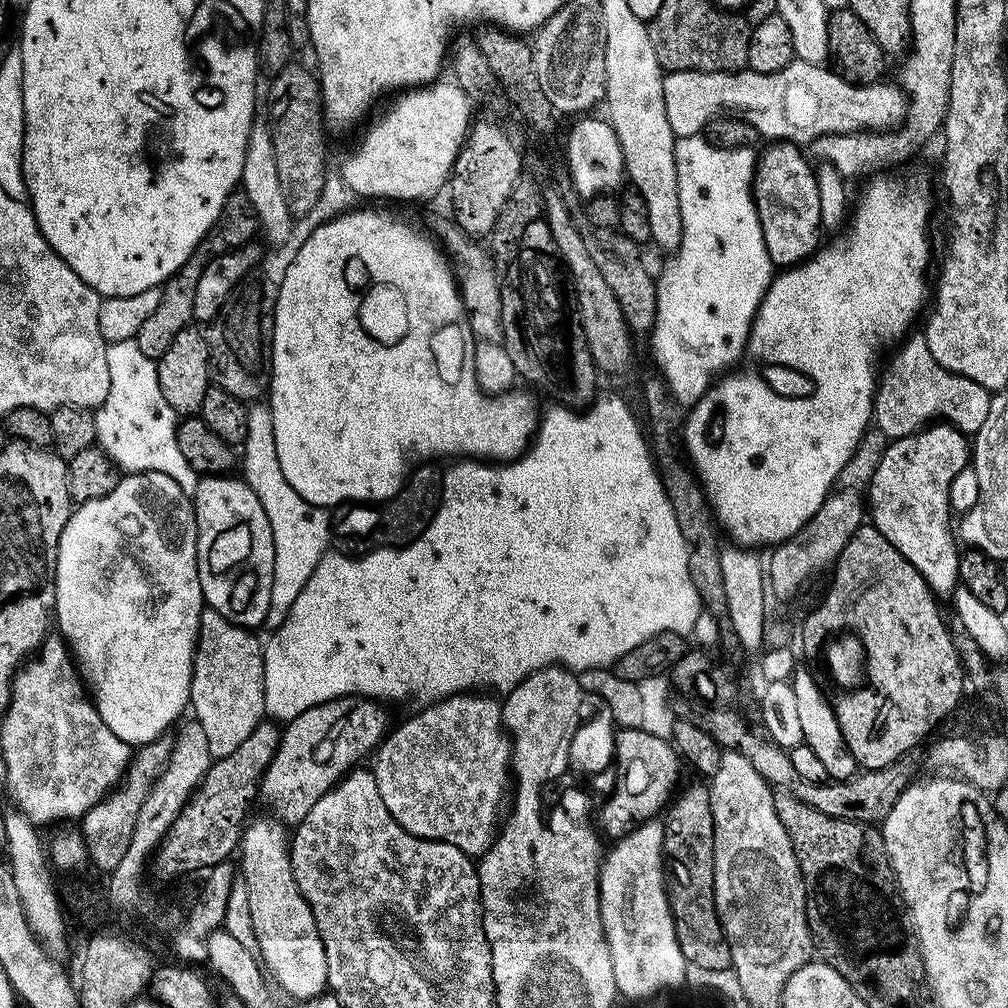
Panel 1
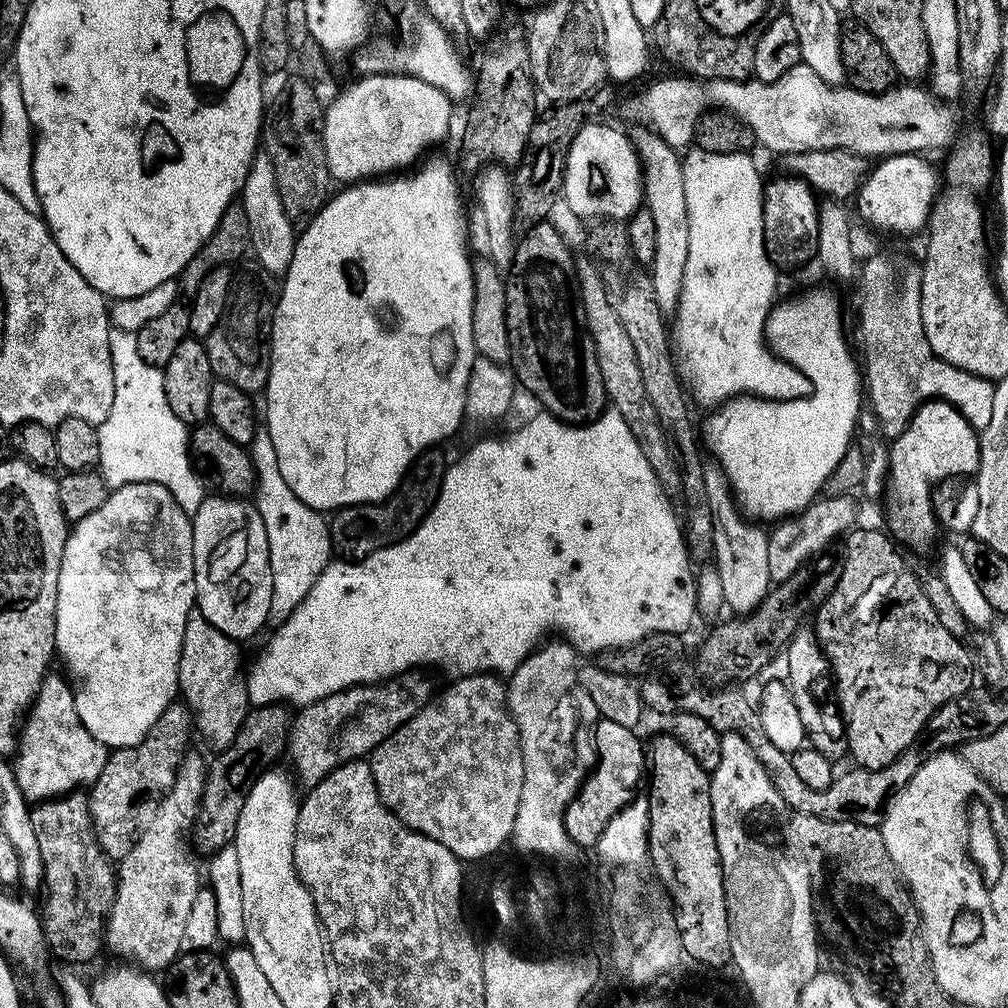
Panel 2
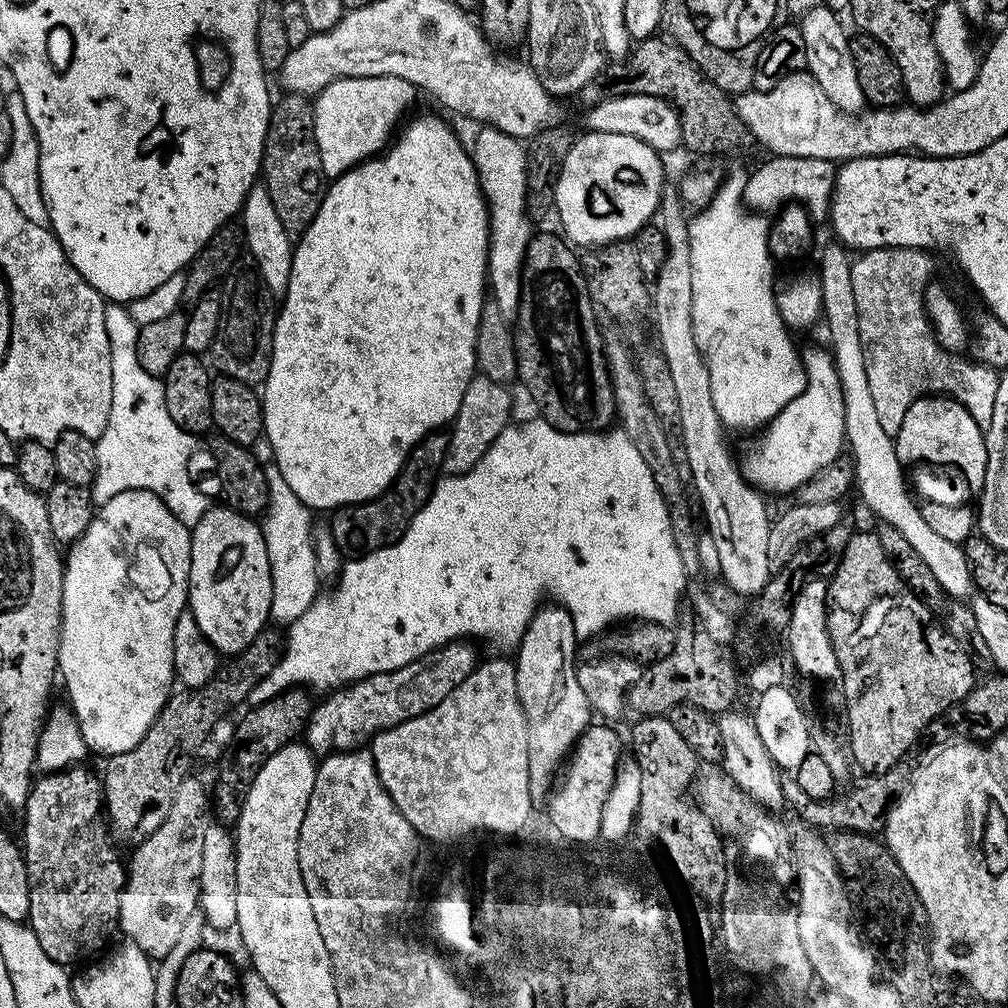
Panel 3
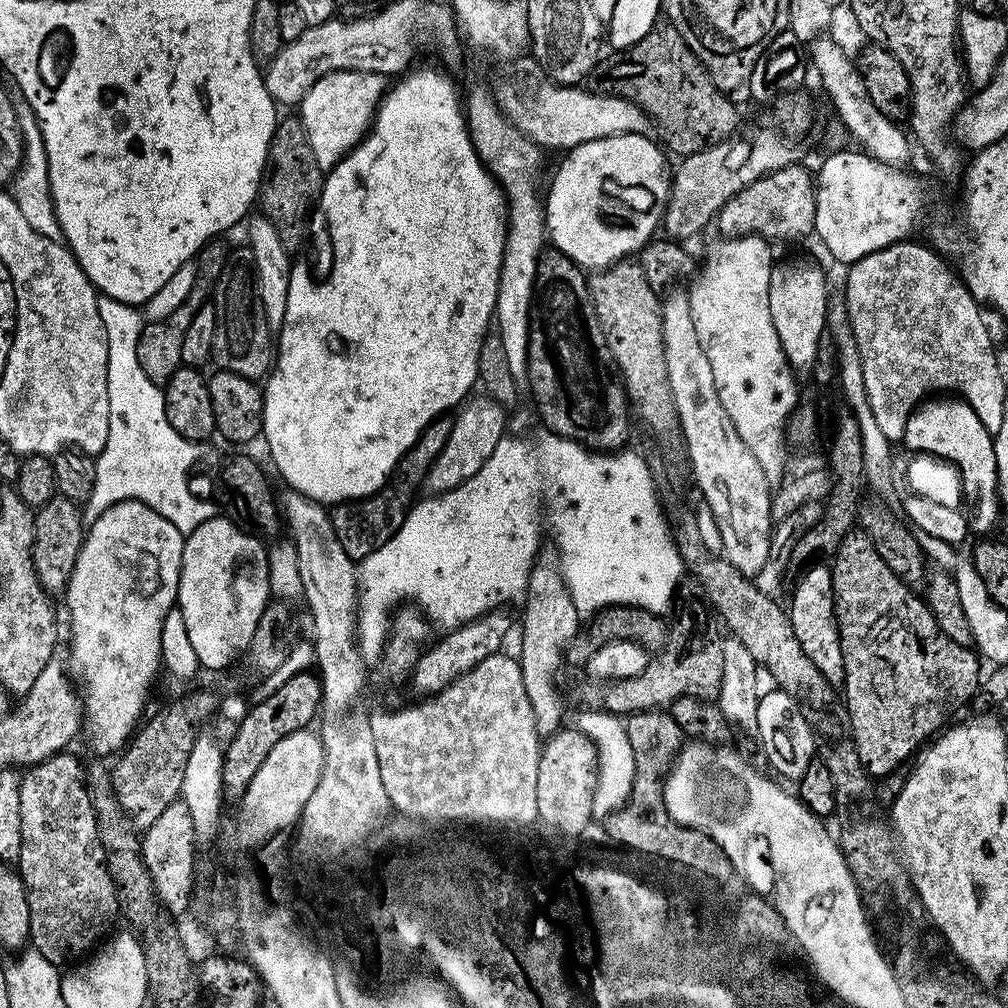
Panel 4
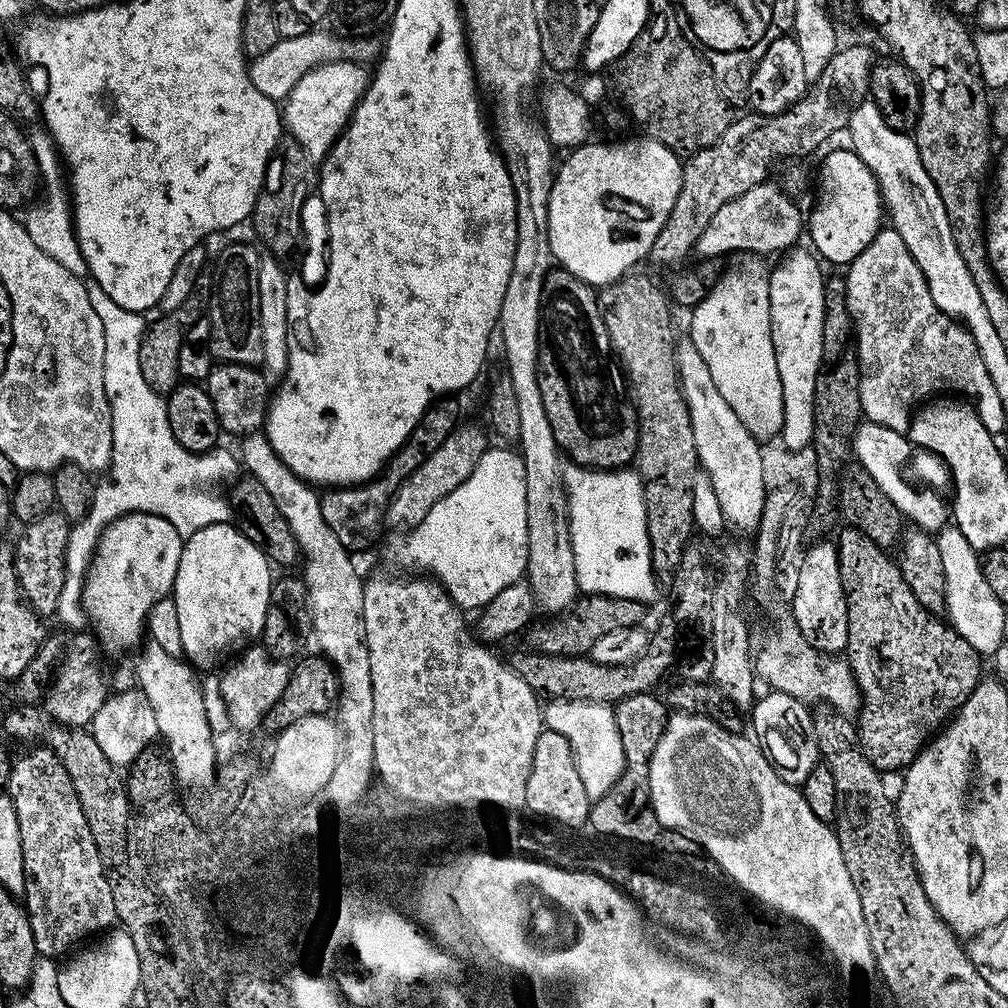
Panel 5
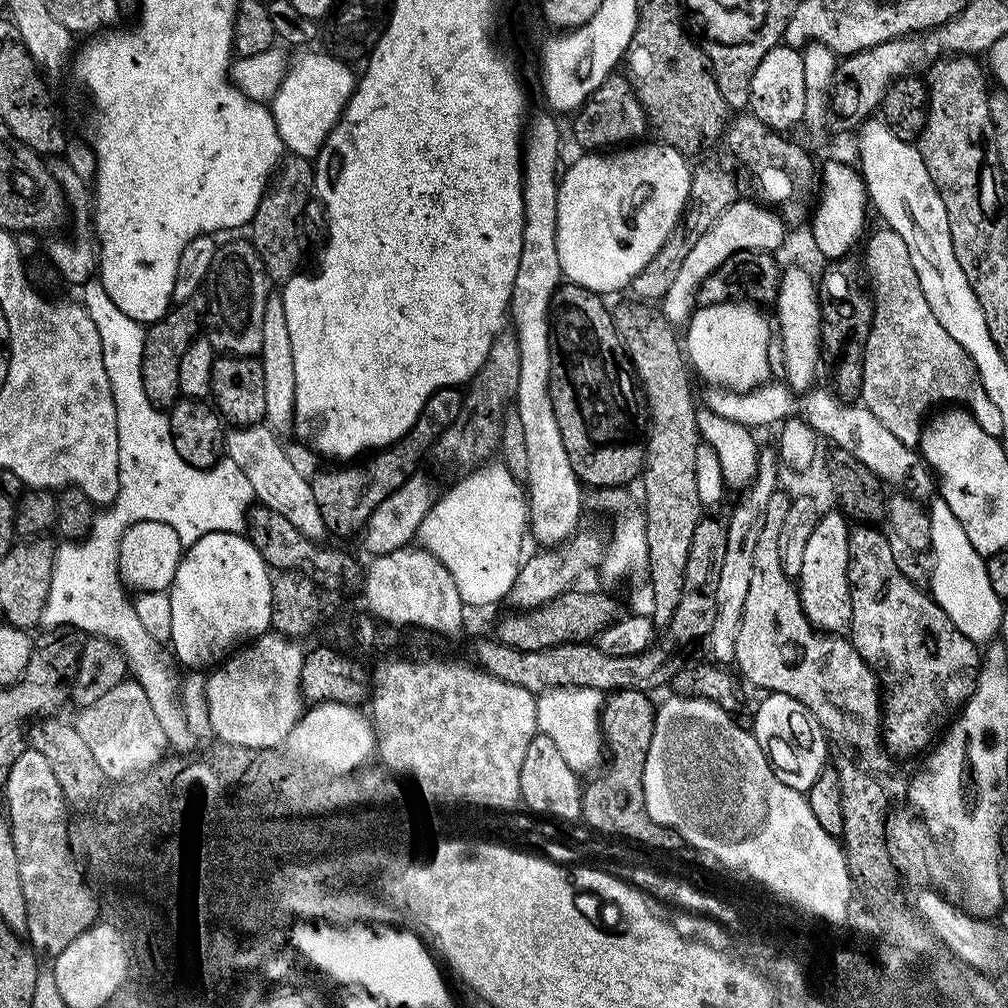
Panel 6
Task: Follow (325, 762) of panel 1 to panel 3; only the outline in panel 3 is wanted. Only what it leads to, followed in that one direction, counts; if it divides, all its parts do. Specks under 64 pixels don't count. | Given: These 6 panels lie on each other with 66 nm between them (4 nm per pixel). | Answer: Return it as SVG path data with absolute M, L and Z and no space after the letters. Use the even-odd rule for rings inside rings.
M451 640L433 652L411 660L398 670L368 676L341 686L317 703L306 725L306 743L313 753L331 754L363 749L378 732L393 728L410 718L418 718L442 702L478 666L475 643Z

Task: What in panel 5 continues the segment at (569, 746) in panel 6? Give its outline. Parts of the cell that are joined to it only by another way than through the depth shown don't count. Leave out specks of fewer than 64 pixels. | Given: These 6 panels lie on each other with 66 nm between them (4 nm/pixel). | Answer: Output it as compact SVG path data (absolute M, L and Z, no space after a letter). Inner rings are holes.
M553 700L543 709L542 720L547 731L562 734L568 740L578 778L582 778L589 801L603 798L624 773L622 738L618 734L613 705L589 700Z

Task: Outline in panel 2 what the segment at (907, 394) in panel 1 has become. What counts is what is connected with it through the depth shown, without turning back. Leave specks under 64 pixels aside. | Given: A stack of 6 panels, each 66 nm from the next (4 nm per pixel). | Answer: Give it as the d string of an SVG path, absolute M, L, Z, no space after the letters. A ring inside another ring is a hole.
M872 256L863 261L858 272L860 284L860 344L864 347L862 356L862 380L866 385L866 400L872 403L871 415L876 417L876 428L887 438L894 438L906 430L912 421L912 415L921 404L929 400L945 400L953 404L975 428L977 433L984 432L990 426L990 417L994 415L994 394L996 384L986 378L978 378L958 366L950 366L926 342L926 330L922 330L922 310L920 309L920 264L911 264L908 260L895 260L892 256Z

